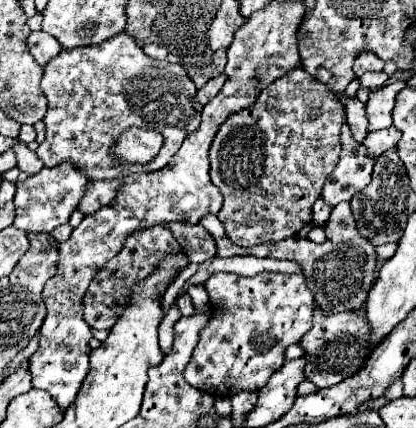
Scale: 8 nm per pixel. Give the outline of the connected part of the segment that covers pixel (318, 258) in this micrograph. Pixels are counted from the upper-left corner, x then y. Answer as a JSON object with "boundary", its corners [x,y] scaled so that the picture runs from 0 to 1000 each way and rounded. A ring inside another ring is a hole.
{"boundary":[[[810,477],[796,495],[791,519],[781,523],[781,547],[786,561],[776,570],[752,570],[733,556],[690,556],[661,570],[623,570],[613,579],[575,579],[570,570],[555,570],[546,561],[541,533],[526,519],[517,500],[488,505],[483,528],[498,533],[517,565],[522,565],[522,598],[550,603],[550,598],[618,598],[618,603],[661,603],[661,607],[704,607],[728,626],[733,640],[733,664],[748,673],[762,715],[781,734],[805,734],[805,729],[853,729],[873,720],[882,706],[882,687],[901,664],[901,617],[906,617],[906,589],[897,570],[873,556],[858,537],[853,509],[844,500],[839,477]]]}

